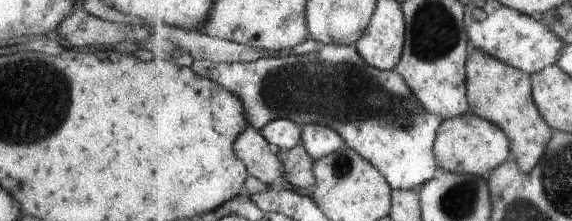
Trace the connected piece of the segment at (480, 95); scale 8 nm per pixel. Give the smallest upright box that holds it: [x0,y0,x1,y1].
[467,47,554,173]

